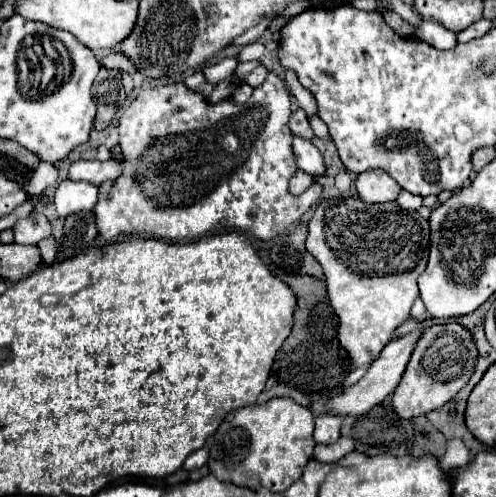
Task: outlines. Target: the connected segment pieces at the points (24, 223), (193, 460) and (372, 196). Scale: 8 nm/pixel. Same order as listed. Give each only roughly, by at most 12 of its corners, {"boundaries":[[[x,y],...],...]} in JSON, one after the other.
{"boundaries":[[[43,214],[15,222],[17,244],[37,244],[51,236],[51,224]],[[203,446],[183,462],[185,470],[201,468],[209,458]],[[385,170],[355,178],[363,202],[391,202],[401,188]]]}

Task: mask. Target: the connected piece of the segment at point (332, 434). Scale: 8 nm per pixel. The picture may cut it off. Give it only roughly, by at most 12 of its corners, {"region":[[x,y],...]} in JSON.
{"region":[[331,414],[315,418],[313,440],[333,444],[339,440],[341,418]]}

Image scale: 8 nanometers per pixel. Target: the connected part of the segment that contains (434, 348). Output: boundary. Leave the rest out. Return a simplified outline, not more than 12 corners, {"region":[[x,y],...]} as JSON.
{"region":[[457,322],[427,326],[395,412],[441,408],[469,382],[477,346]]}

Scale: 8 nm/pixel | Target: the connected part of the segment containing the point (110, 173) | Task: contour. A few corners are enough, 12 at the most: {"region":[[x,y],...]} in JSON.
{"region":[[77,160],[69,180],[101,186],[119,176],[119,162]]}

